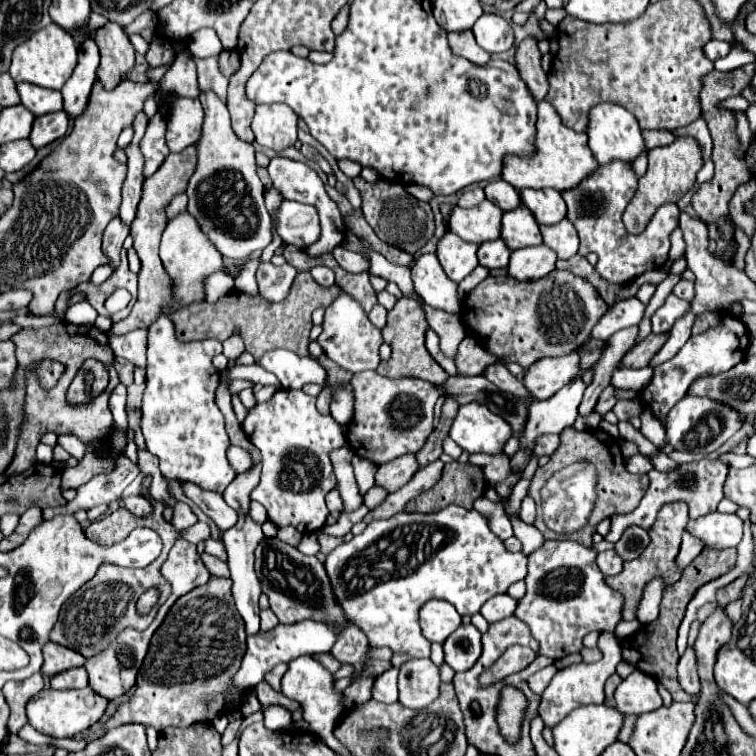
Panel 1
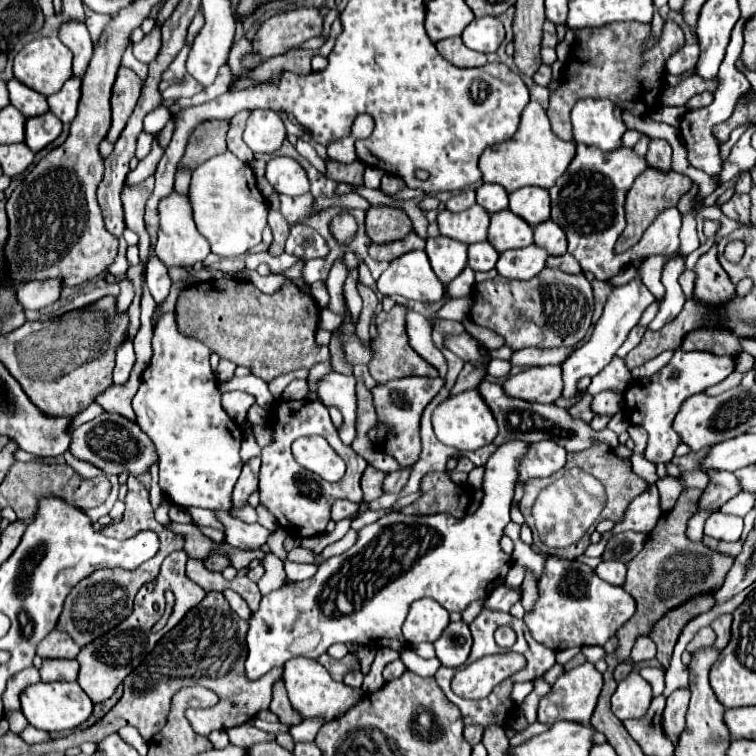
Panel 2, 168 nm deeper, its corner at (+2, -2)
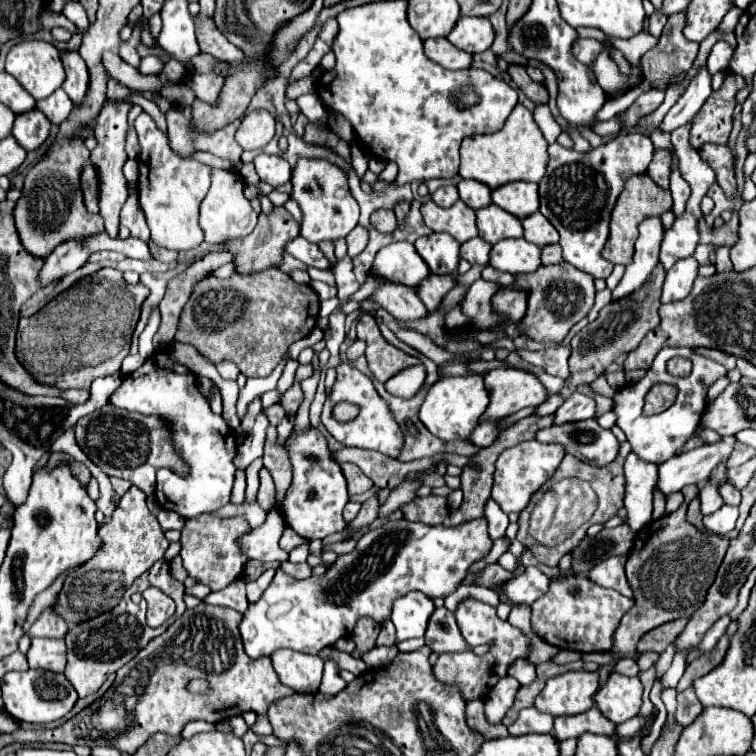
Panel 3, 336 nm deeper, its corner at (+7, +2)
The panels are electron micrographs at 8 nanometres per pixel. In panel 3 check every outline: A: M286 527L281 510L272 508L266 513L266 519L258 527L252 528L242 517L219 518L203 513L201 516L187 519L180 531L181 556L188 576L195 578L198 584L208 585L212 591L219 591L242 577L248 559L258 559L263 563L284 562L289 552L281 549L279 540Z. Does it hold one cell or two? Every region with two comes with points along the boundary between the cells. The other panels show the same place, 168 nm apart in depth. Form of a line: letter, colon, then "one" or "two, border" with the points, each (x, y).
A: two, border (252, 528), (243, 532), (236, 539), (240, 550), (248, 558)

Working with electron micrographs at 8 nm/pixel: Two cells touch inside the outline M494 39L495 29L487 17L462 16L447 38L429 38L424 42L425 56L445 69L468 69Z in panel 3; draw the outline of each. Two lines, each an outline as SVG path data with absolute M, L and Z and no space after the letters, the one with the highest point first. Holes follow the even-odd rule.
M462 16L447 39L462 51L478 56L493 44L495 29L487 17Z
M446 37L429 38L424 42L425 56L450 70L468 69L476 59L474 53L462 51Z

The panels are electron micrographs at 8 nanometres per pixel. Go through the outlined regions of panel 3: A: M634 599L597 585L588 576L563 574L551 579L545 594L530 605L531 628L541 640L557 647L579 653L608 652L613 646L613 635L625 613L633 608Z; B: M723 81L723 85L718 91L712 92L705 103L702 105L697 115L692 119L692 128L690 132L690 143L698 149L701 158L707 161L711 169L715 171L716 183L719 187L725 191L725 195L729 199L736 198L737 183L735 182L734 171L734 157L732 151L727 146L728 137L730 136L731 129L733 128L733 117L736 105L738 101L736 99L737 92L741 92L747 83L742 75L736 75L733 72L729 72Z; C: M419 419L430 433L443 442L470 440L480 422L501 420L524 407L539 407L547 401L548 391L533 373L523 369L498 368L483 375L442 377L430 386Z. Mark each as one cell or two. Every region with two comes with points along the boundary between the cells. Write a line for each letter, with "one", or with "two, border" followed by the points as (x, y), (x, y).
A: one
B: two, border (726, 146), (716, 143), (705, 143), (698, 149)
C: two, border (484, 376), (483, 386), (487, 394), (488, 404), (480, 417), (480, 421)

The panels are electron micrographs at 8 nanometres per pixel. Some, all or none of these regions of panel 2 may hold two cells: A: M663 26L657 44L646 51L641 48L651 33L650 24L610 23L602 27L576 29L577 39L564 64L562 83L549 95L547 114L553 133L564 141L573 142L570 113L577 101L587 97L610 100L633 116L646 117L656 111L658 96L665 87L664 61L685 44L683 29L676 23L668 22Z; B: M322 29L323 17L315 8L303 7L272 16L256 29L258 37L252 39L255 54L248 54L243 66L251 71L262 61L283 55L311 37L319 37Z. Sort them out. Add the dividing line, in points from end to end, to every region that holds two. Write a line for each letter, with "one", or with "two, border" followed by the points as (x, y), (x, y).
A: one
B: one

